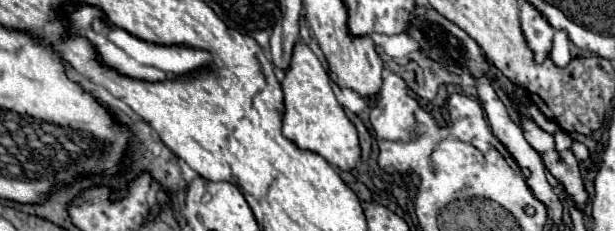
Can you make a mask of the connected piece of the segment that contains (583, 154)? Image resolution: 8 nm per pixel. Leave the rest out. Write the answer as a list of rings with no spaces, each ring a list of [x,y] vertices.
[[[571,139],[569,151],[571,151],[579,161],[587,161],[587,159],[589,159],[589,149],[587,149],[587,145],[585,145],[585,143],[581,143],[581,141]]]

